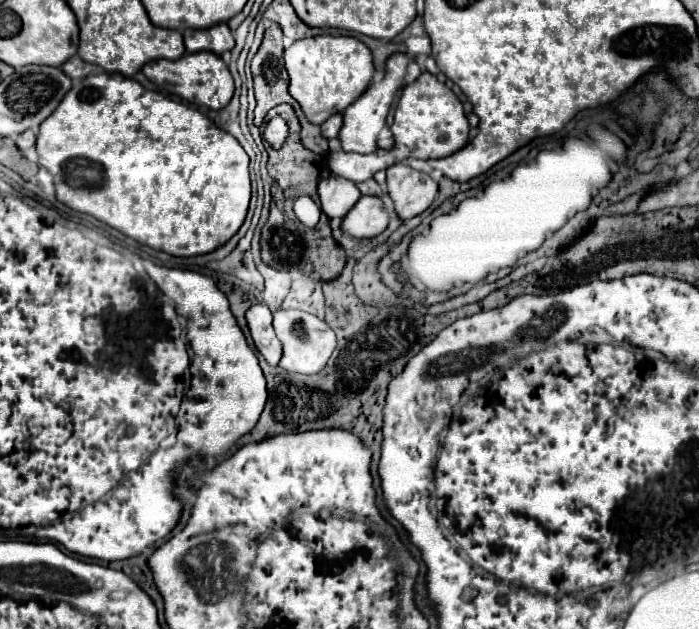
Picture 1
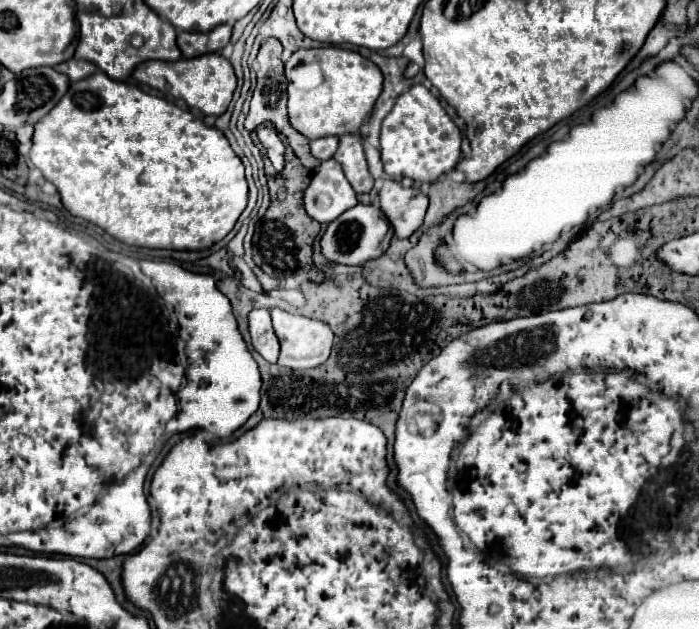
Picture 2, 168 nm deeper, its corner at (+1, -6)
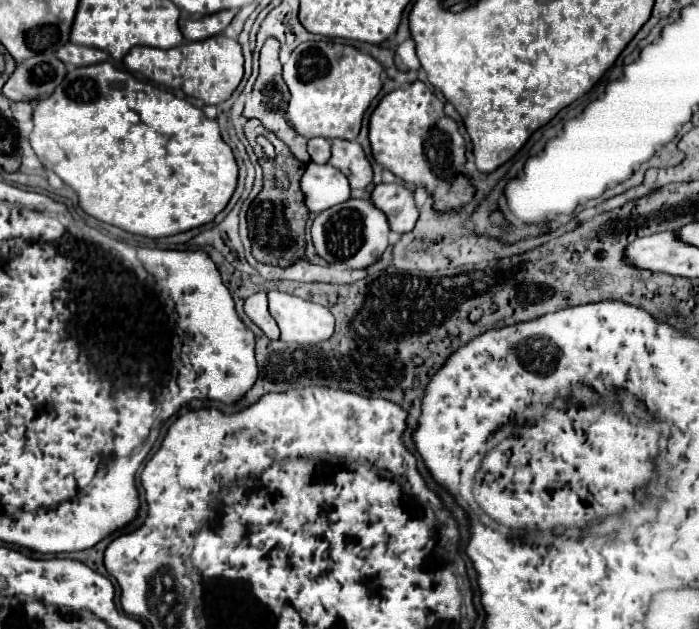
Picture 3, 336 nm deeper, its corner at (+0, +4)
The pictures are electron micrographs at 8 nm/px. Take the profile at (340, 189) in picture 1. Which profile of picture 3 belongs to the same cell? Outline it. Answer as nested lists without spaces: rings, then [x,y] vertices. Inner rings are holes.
[[[310,162],[302,176],[300,188],[308,210],[314,214],[320,214],[350,198],[350,182],[332,164]]]

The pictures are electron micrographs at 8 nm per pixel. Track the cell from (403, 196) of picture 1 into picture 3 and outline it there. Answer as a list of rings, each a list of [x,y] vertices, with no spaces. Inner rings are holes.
[[[376,184],[370,200],[388,216],[390,228],[396,234],[404,234],[414,228],[418,220],[418,208],[414,204],[412,190],[408,190],[404,184]]]

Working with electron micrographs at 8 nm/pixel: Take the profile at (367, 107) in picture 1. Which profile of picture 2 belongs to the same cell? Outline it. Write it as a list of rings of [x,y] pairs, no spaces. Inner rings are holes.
[[[341,136],[339,148],[333,158],[341,164],[349,184],[357,194],[365,194],[373,188],[373,176],[369,174],[359,136]]]

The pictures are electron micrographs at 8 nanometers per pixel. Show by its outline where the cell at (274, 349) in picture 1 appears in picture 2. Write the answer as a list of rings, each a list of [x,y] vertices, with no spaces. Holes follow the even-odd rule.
[[[251,310],[249,312],[249,332],[255,350],[267,360],[277,362],[279,356],[279,340],[271,326],[269,310]]]

